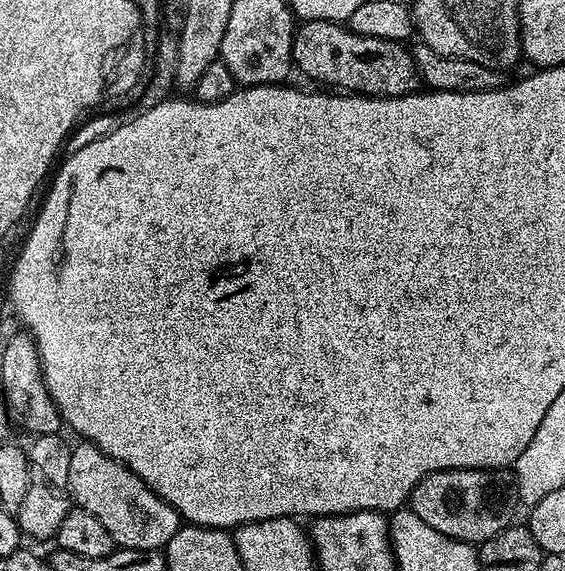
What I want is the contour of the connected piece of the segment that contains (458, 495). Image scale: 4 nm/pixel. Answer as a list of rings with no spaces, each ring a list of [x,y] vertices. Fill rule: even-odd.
[[[450,468],[431,472],[415,483],[409,507],[450,540],[478,546],[511,527],[517,505],[515,477],[501,468]]]

